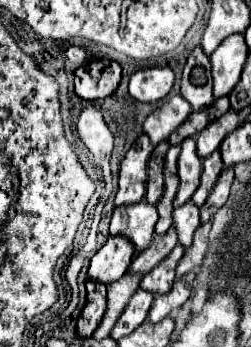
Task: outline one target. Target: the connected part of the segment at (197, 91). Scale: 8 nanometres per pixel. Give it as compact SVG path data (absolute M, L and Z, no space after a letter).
M186 66L184 72L182 72L182 98L186 98L194 110L198 110L198 108L208 108L208 106L214 102L212 82L208 80L206 84L196 86L196 84L190 82L190 76L192 76L192 68Z

